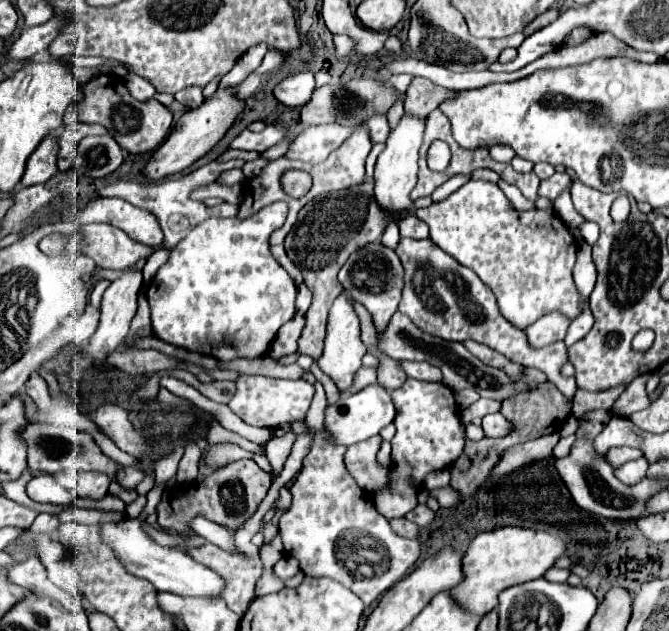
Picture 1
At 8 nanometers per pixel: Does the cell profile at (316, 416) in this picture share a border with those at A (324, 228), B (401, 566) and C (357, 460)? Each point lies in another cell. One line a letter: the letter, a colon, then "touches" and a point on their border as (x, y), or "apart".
A: touches (324, 390)
B: touches (310, 426)
C: apart

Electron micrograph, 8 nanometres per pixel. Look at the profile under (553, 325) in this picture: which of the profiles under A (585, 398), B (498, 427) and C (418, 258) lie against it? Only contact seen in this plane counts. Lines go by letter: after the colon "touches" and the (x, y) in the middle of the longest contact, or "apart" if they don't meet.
A: apart
B: apart
C: touches (541, 346)

